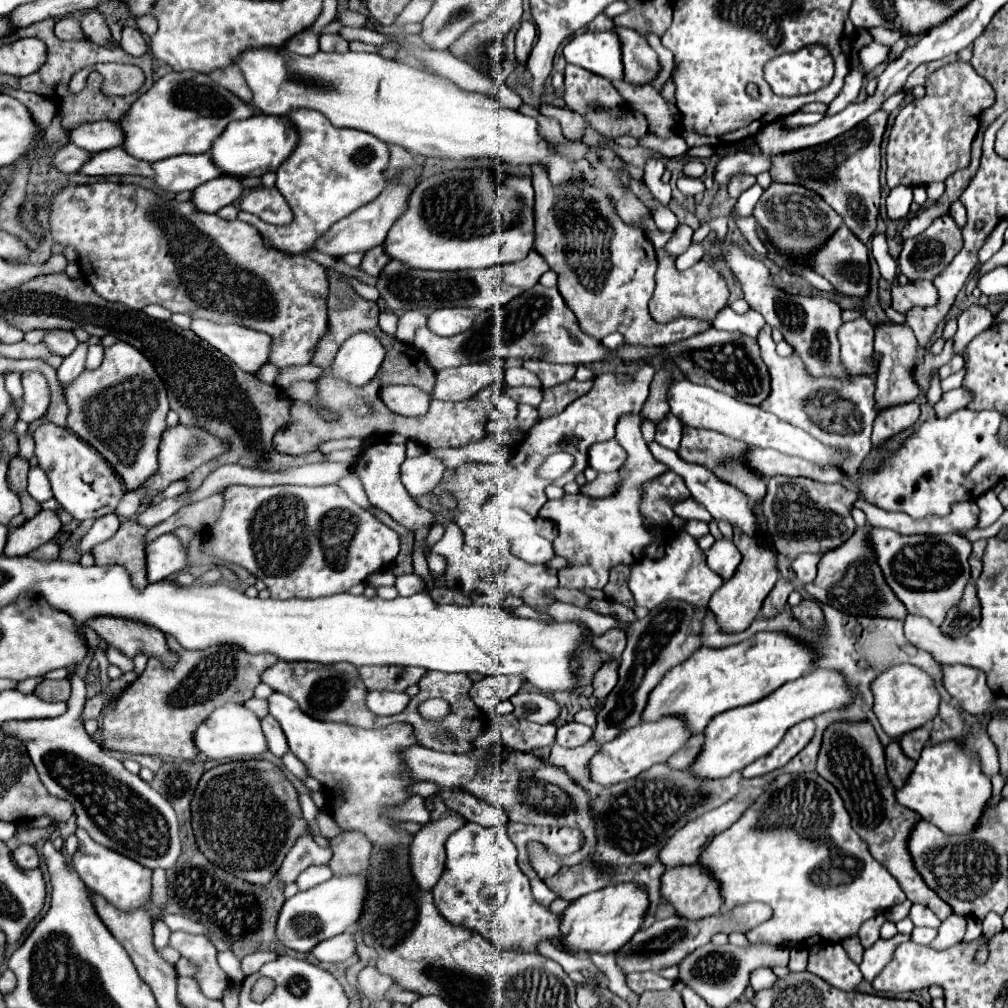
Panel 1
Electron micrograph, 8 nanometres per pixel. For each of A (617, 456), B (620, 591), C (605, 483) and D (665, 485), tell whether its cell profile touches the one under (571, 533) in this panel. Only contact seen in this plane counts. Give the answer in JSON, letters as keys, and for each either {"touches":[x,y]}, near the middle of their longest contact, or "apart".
{"A":{"touches":[623,449]},"B":{"touches":[611,570]},"C":{"touches":[604,496]},"D":{"touches":[640,499]}}

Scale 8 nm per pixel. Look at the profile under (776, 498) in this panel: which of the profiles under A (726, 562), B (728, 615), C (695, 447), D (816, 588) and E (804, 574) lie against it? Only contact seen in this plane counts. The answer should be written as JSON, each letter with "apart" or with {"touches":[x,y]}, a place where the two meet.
{"A":"apart","B":{"touches":[772,546]},"C":{"touches":[765,494]},"D":{"touches":[841,544]},"E":{"touches":[806,553]}}

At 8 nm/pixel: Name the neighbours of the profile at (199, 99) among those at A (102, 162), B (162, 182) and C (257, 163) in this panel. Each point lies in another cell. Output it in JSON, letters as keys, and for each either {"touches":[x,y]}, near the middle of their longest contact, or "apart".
{"A":{"touches":[135,157]},"B":{"touches":[178,155]},"C":{"touches":[226,127]}}

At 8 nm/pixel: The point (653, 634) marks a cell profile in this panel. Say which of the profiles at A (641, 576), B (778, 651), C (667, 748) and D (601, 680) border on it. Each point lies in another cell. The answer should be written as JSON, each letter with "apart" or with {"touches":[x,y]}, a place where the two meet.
{"A":{"touches":[673,599]},"B":{"touches":[661,679]},"C":{"touches":[620,733]},"D":{"touches":[615,684]}}

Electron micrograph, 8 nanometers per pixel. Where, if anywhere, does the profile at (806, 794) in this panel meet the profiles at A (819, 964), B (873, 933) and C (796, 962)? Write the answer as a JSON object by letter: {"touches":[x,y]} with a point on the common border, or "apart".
{"A":{"touches":[830,942]},"B":{"touches":[867,919]},"C":{"touches":[799,948]}}

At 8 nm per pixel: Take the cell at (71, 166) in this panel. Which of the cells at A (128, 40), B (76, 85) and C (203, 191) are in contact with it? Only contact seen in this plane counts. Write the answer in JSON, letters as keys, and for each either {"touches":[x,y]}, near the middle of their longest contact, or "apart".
{"A":"apart","B":"apart","C":"apart"}

